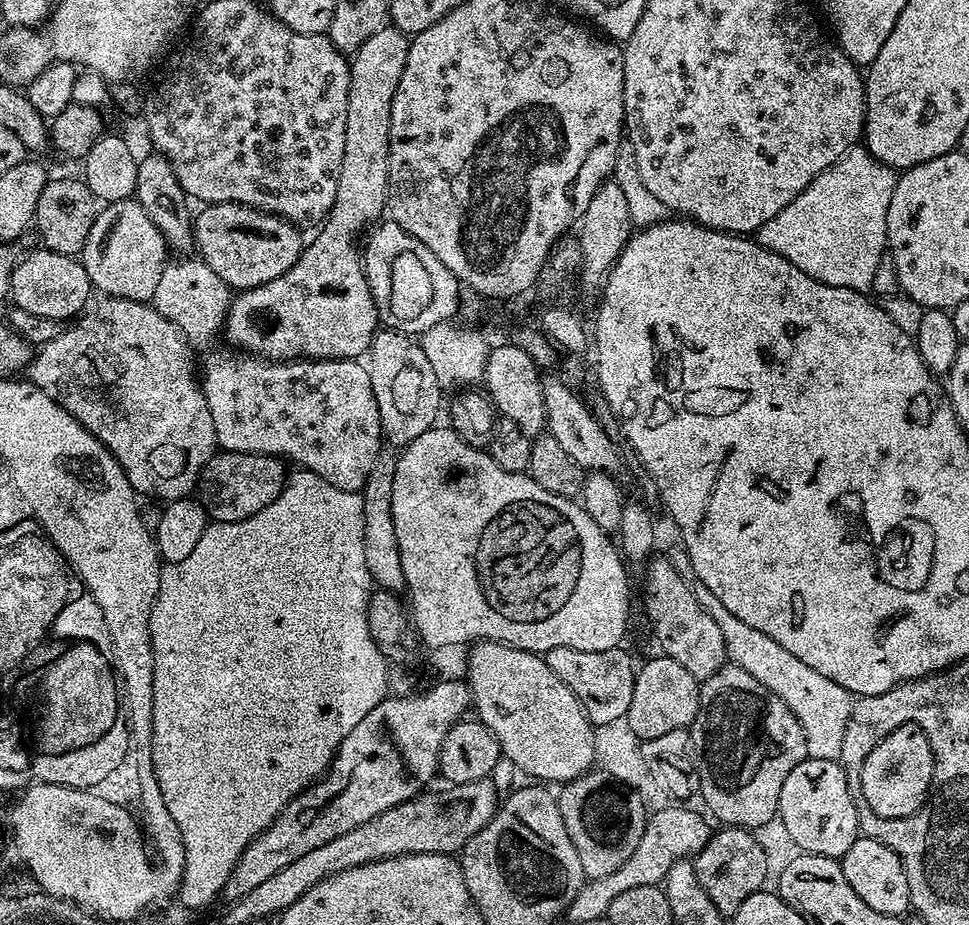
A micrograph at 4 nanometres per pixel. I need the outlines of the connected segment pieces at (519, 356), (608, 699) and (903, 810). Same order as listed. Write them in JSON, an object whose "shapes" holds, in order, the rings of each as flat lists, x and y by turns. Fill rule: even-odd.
{"shapes":[[[503,342,488,353,483,387,486,395,503,419,514,422,522,434,537,437,546,428,546,402,544,401,544,380,538,364,526,350,519,349,509,342]],[[558,646,543,653,545,662,570,686,574,698,584,707,584,712,593,725,611,722,627,717,630,698,634,698,634,682,637,665,632,664,632,656,623,647,610,650,574,650,570,646]],[[911,722,885,733,860,767,863,798,876,816,908,817,920,809,931,788,935,760,925,732]]]}

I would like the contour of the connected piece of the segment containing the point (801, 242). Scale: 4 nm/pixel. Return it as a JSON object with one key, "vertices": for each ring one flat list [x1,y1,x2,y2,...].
{"vertices":[[854,146,836,164,822,170,786,210,778,210,754,233,754,239,826,286,871,293,880,263,886,260,886,210,890,210,897,175,897,169,879,164,867,148]]}

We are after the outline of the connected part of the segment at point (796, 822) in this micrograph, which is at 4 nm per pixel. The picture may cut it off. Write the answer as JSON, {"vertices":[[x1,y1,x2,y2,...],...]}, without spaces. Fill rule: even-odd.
{"vertices":[[809,758,798,762,798,766,786,774,786,782,782,782,778,820,784,823,789,838,800,847,797,849,801,853,844,857,858,838,860,823,839,760]]}

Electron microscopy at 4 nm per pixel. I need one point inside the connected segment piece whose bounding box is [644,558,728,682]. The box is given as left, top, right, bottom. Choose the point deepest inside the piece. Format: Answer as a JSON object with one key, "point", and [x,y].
{"point":[685,632]}

